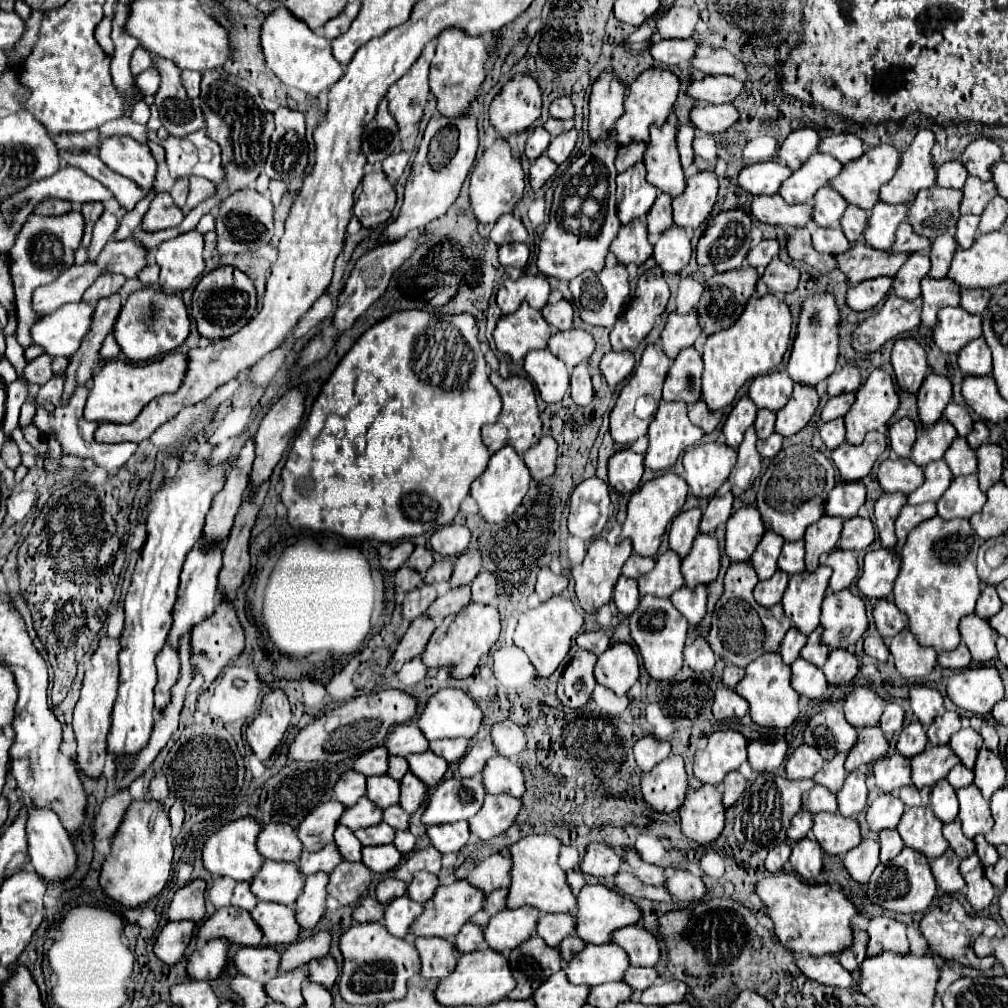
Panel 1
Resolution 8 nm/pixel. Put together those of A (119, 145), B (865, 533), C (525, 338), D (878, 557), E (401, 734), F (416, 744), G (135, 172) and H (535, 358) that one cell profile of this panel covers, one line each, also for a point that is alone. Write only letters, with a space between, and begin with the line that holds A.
A G
B
C
D
E F
H

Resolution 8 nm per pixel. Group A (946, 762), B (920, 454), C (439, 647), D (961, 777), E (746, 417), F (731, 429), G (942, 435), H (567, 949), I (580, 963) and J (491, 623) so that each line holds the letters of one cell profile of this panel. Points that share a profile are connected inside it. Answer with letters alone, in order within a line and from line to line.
A
B G
C J
D
E F
H
I

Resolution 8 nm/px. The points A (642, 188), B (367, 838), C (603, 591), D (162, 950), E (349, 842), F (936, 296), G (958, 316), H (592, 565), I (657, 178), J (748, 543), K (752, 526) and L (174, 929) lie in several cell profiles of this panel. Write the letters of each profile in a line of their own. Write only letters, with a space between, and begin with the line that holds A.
A
B
C H
D L
E
F
G
I
J K

